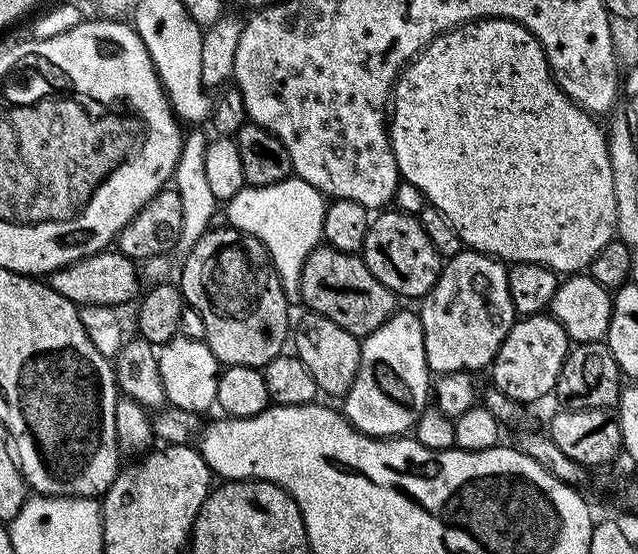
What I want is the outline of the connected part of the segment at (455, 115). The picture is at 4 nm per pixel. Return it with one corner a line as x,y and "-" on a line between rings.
482,19
474,21
467,25
459,25
455,29
449,30
447,33
436,37
433,42
422,49
408,65
402,69
401,74
397,76
397,84
393,87
393,96
391,98
391,116
388,118
389,142
393,148
395,155
395,163
397,170
401,173
402,181
411,183
415,187
419,187
419,191
423,191
426,202
434,205
439,211
443,211
443,215
447,215
447,219
451,223
451,227
455,227
455,231
459,235
462,246
475,249
479,253
485,253
488,257
496,257
498,261
506,263
516,263
518,261
526,261
527,263
539,263
546,265
549,269
554,269
558,275
577,275
582,271
588,270
589,265
595,259
595,255
599,255
599,251
603,251
603,247
607,247
607,243
614,240
616,234
616,201
615,186
612,183
611,159
608,155
608,143
606,141
607,133
604,128
597,126
598,118
594,114
589,113
586,109
581,109
568,95
557,86
557,80
553,77
553,70
549,67
549,61
545,58
545,52
540,43
535,39
535,35
530,29
525,29
517,21
506,21
504,19

